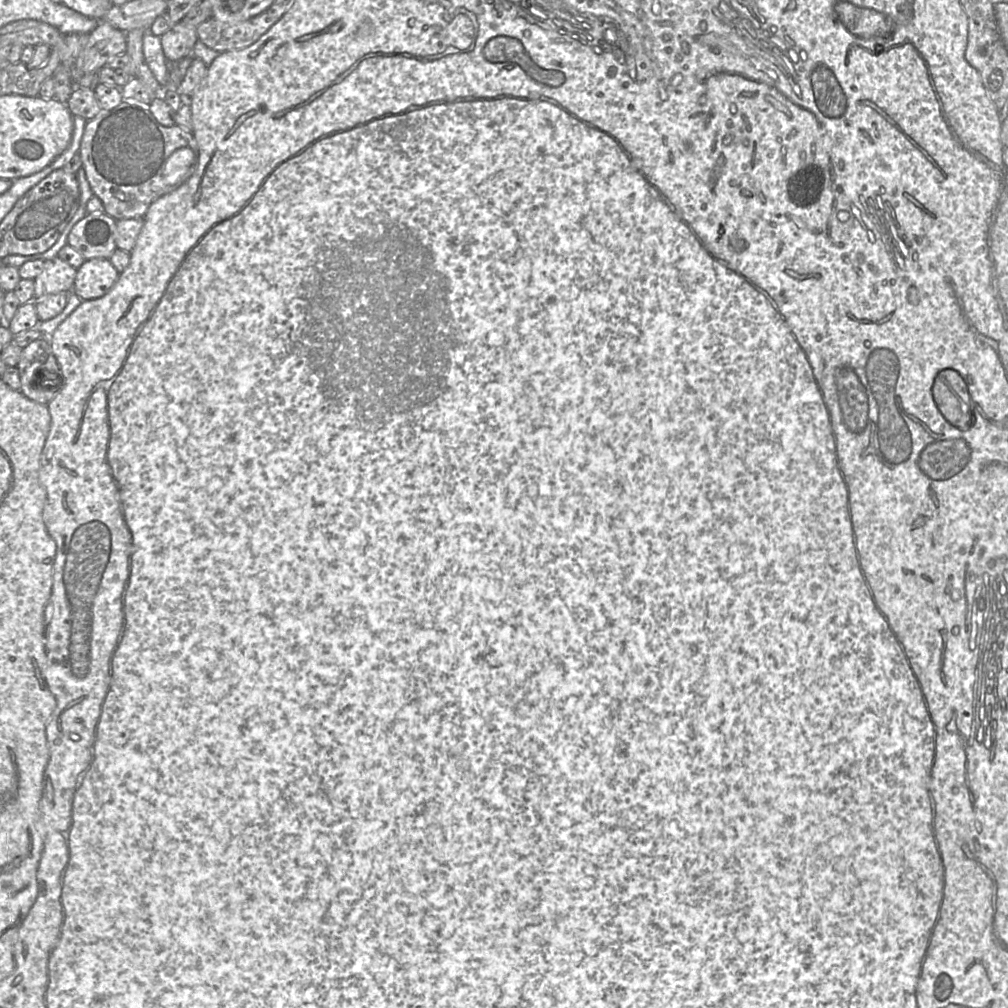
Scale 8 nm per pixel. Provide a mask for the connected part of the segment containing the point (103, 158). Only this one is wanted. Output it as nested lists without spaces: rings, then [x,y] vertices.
[[[124,101],[89,120],[77,155],[81,157],[81,168],[86,173],[93,195],[104,205],[104,213],[117,220],[144,217],[153,202],[173,191],[193,174],[198,160],[193,133],[177,125],[161,125],[151,113],[149,104],[139,101]]]

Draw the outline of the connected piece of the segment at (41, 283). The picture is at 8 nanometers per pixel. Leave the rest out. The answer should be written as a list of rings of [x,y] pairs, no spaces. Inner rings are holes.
[[[58,257],[46,259],[42,272],[34,278],[35,299],[59,292],[70,292],[77,269]]]

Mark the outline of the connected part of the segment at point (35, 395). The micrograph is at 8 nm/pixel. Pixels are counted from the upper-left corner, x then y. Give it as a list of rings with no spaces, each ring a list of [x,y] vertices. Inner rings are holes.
[[[49,338],[35,340],[23,347],[16,368],[21,379],[19,391],[37,403],[47,405],[63,385],[63,374]]]

